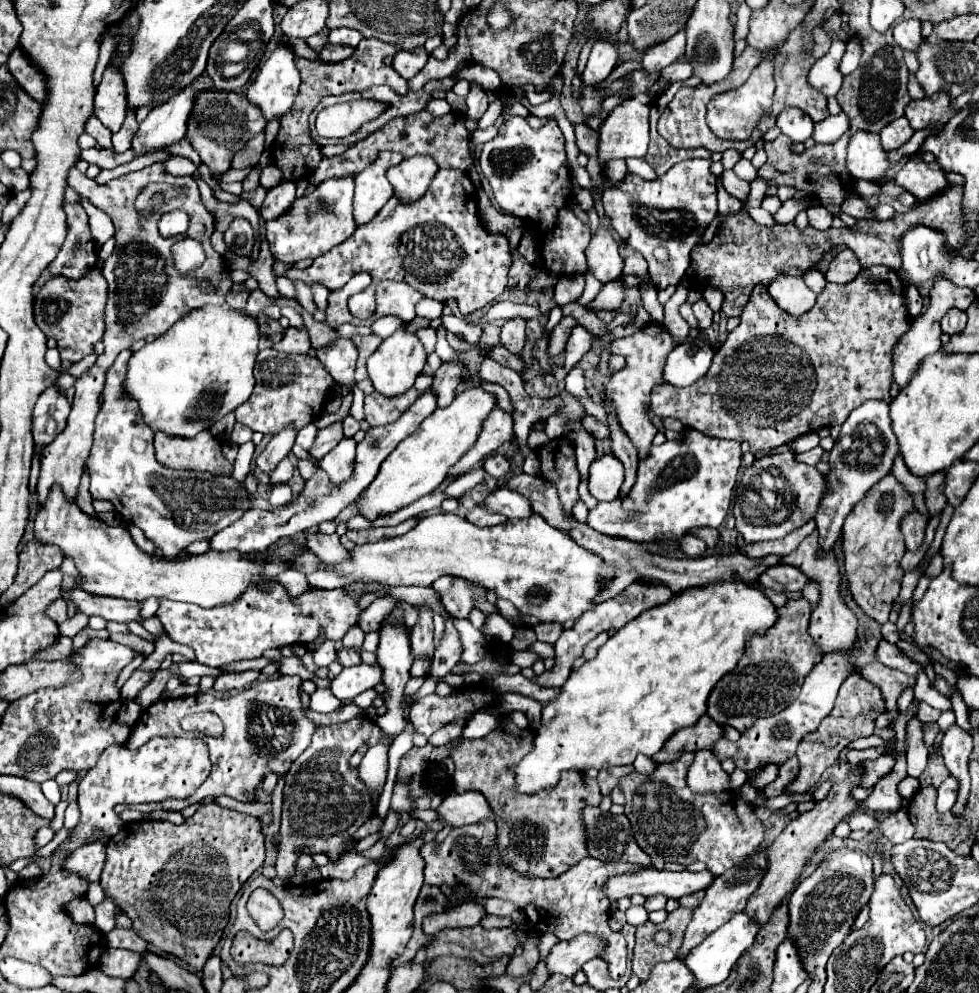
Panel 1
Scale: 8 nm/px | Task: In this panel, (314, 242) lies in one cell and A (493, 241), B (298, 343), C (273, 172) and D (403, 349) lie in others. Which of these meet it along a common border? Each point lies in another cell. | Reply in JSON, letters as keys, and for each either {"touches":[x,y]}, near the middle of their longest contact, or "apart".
{"A":{"touches":[338,244]},"B":"apart","C":"apart","D":"apart"}

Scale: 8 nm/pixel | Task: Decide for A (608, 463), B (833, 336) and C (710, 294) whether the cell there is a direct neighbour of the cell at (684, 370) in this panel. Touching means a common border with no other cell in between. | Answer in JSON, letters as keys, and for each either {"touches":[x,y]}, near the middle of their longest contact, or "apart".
{"A":"apart","B":{"touches":[697,379]},"C":"apart"}

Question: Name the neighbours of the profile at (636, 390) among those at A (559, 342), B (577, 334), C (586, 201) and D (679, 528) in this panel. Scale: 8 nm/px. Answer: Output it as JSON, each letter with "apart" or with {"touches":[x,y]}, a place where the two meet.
{"A":"apart","B":"apart","C":"apart","D":{"touches":[648,454]}}

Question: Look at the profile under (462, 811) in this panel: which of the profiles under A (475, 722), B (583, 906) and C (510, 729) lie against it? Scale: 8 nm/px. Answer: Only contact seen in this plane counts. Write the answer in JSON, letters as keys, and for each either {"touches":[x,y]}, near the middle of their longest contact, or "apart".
{"A":"apart","B":{"touches":[473,823]},"C":{"touches":[482,793]}}

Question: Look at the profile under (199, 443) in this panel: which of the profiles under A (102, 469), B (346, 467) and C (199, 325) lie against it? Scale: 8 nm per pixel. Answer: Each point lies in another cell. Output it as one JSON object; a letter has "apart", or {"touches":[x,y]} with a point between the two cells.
{"A":{"touches":[181,469]},"B":"apart","C":{"touches":[180,436]}}

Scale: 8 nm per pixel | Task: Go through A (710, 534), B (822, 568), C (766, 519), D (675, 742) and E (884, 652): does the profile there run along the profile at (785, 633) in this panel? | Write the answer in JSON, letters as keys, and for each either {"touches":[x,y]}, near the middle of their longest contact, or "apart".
{"A":"apart","B":{"touches":[809,633]},"C":"apart","D":{"touches":[713,719]},"E":"apart"}

